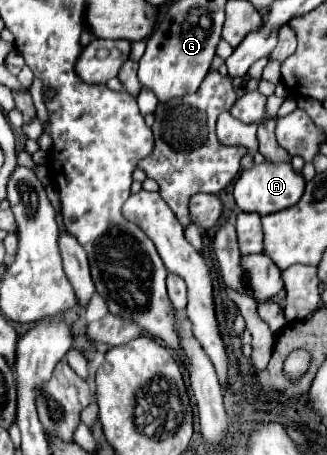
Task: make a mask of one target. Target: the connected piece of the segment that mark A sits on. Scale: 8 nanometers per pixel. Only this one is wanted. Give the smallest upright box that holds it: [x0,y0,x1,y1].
[233,163,305,215]

